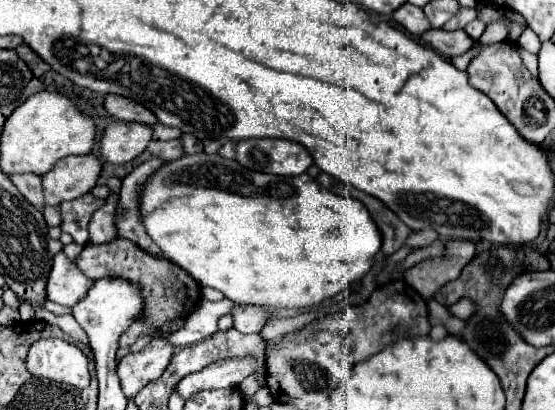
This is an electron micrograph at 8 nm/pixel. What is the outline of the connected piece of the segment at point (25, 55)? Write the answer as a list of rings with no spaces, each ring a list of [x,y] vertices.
[[[21,44],[21,46],[17,48],[17,54],[27,62],[27,66],[31,68],[31,72],[33,72],[37,78],[39,78],[41,74],[45,74],[45,72],[51,68],[51,66],[49,66],[41,56],[37,56],[27,44]]]

